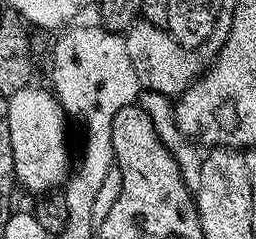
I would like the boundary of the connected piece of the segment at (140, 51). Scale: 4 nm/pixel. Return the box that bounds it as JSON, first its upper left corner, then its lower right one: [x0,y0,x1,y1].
[124,19,226,97]

